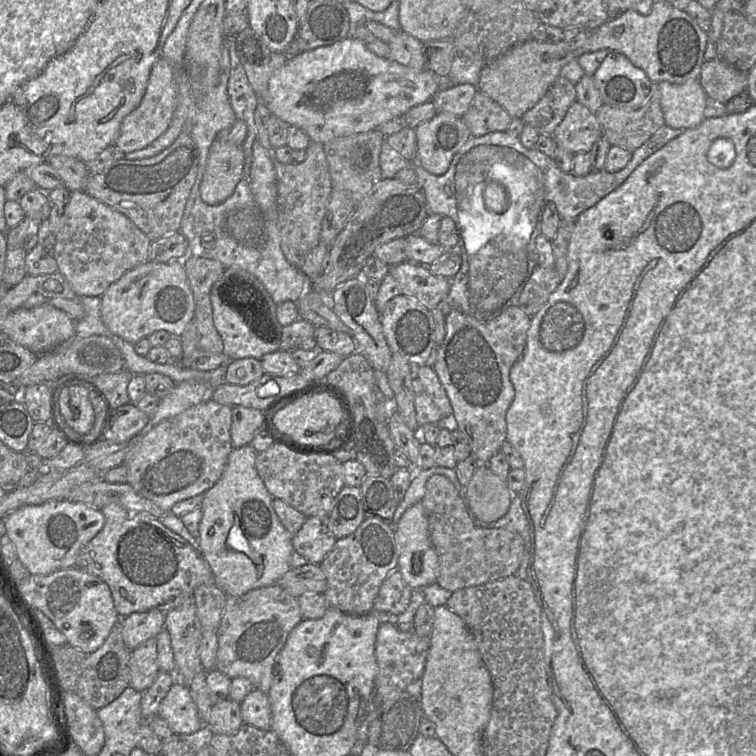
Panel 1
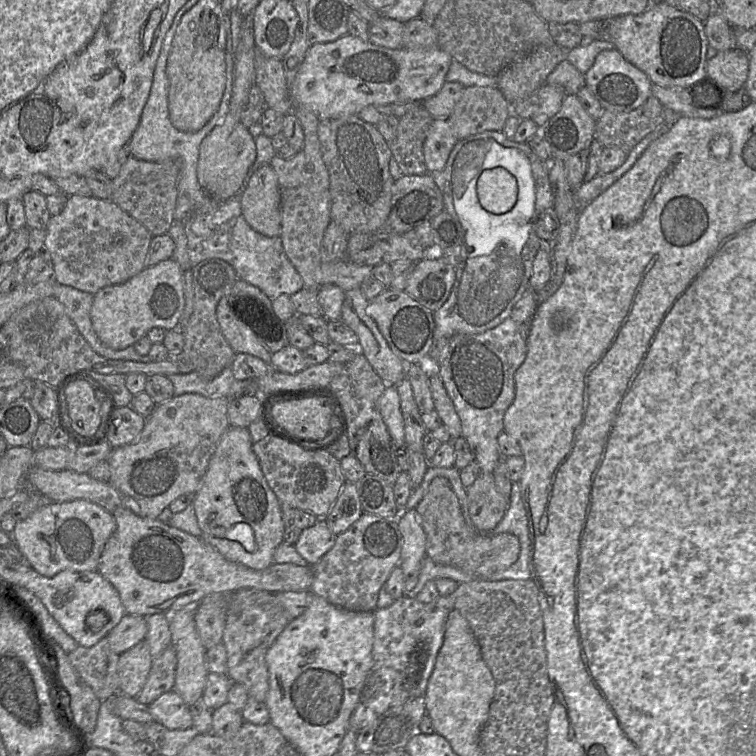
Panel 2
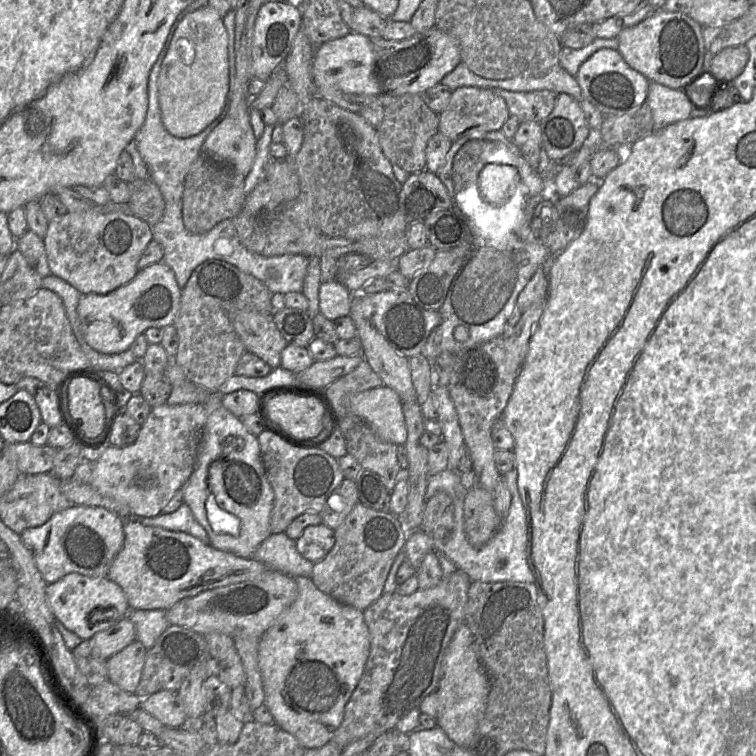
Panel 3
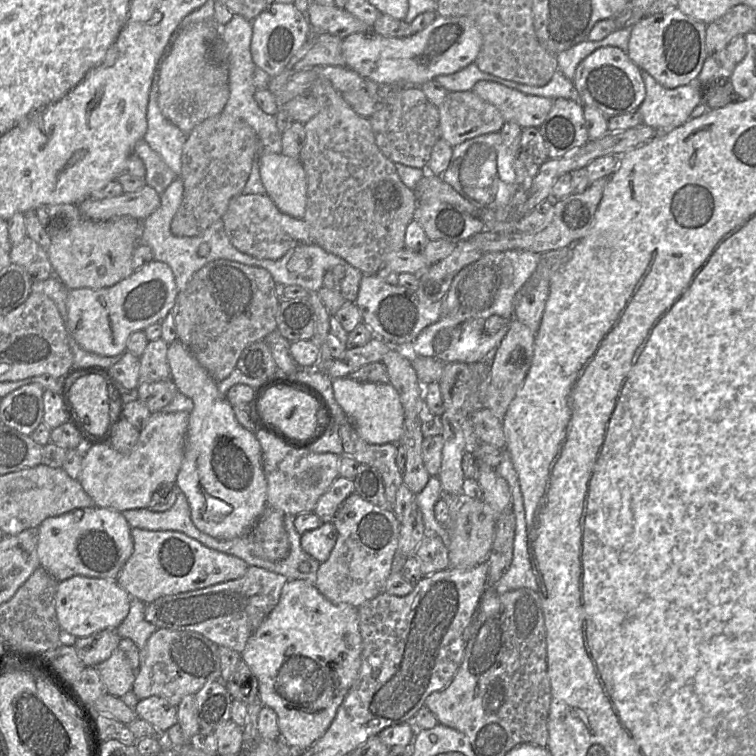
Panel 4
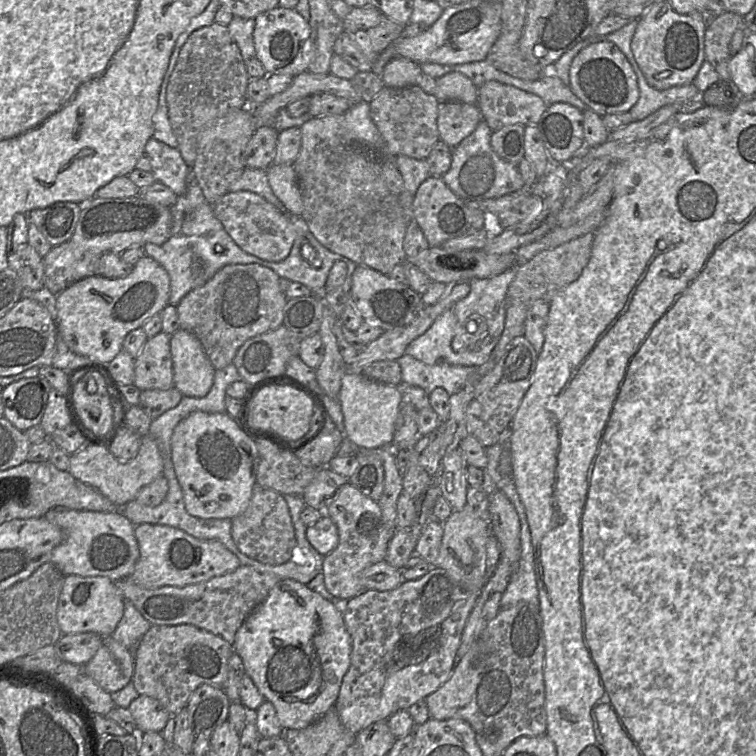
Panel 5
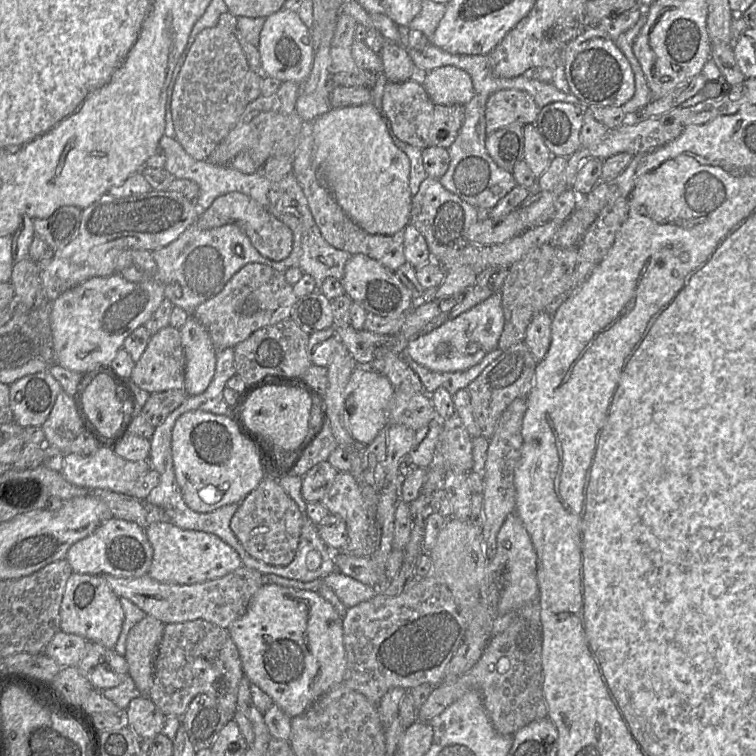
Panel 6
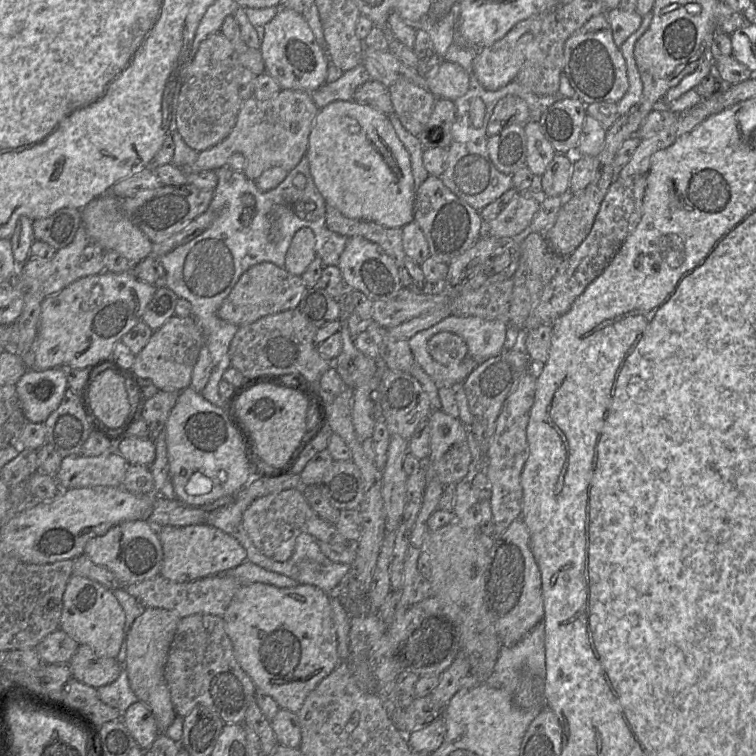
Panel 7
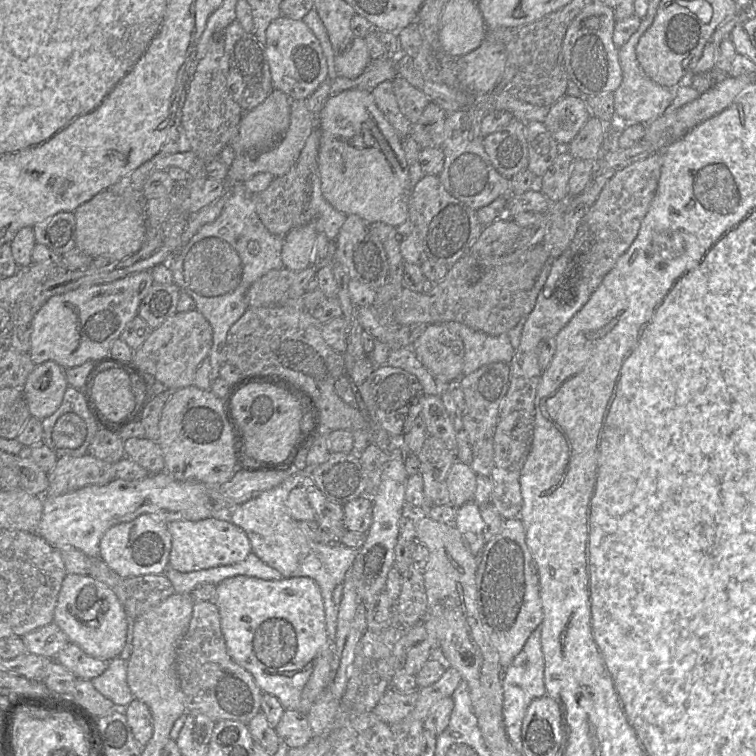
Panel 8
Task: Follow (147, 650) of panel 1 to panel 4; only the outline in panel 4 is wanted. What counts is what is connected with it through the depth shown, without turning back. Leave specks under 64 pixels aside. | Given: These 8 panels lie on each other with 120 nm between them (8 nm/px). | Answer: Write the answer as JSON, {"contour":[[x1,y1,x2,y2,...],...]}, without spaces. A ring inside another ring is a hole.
{"contour":[[121,638,110,657,96,666,107,693,122,697,132,686,139,667,139,648,129,638]]}

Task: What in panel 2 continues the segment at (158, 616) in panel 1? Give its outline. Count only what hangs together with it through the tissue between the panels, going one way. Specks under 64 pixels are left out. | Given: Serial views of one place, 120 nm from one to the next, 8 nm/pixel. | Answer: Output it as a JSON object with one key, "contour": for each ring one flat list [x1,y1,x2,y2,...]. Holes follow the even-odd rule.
{"contour":[[126,613,107,634,110,648,120,655,144,640,147,631,146,617]]}

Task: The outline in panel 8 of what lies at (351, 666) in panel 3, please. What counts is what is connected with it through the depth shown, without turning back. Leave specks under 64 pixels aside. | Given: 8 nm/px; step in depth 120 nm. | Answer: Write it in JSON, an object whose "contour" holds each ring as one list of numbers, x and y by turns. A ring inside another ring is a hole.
{"contour":[[248,576,227,578,216,585,214,603,231,658,253,676,262,692,274,695,285,709,298,710,301,693,322,650,331,647,324,603,318,584,309,577,262,580]]}

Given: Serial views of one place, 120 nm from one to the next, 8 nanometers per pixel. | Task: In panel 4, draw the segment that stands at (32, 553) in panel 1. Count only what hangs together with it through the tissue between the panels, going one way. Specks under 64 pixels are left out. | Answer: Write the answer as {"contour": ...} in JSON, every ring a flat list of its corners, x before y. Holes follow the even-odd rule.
{"contour":[[92,506,48,517,37,527,40,566,57,581,74,575,116,580,133,552,131,527,119,511]]}

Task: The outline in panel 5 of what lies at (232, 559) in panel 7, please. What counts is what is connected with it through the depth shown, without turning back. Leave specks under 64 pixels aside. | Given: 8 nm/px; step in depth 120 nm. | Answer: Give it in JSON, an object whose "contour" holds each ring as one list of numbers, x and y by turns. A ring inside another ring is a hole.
{"contour":[[143,523,134,527,139,556,129,577,135,584,156,589,163,586,184,587,231,573,242,563,217,540,201,540,167,525]]}

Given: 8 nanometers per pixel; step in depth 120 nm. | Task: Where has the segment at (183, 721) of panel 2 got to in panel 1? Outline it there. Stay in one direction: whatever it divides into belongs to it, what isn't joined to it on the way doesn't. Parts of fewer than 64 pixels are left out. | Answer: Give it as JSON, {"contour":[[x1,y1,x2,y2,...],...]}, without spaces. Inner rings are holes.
{"contour":[[176,680,159,705,158,715,173,734,192,734,203,725,188,687]]}

